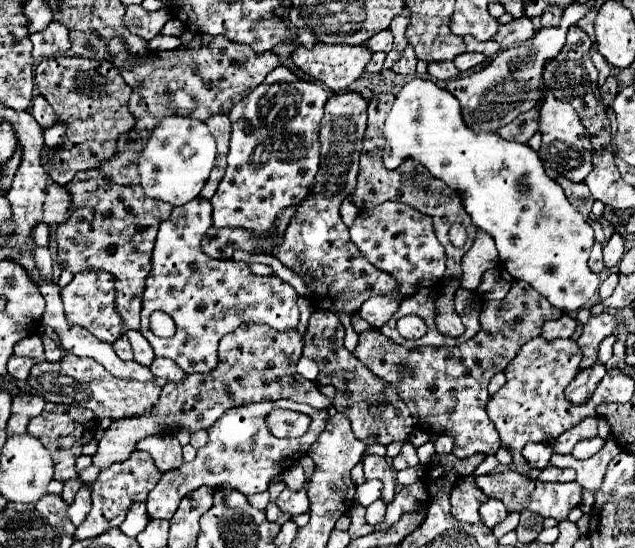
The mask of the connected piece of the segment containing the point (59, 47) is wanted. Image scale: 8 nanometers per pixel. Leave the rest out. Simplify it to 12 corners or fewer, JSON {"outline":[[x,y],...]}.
{"outline":[[60,21],[32,33],[34,63],[72,55],[70,31]]}

